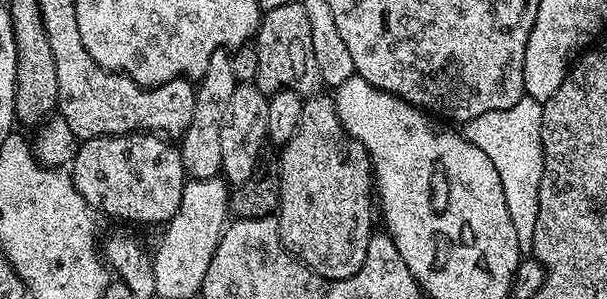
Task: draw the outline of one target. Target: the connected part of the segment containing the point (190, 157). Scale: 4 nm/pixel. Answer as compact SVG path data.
M226 50L213 53L209 60L209 69L205 69L203 78L198 80L195 89L195 108L193 121L181 137L183 167L193 179L214 179L223 170L221 165L221 125L229 113L229 100L233 97L237 80L233 77L231 55Z

